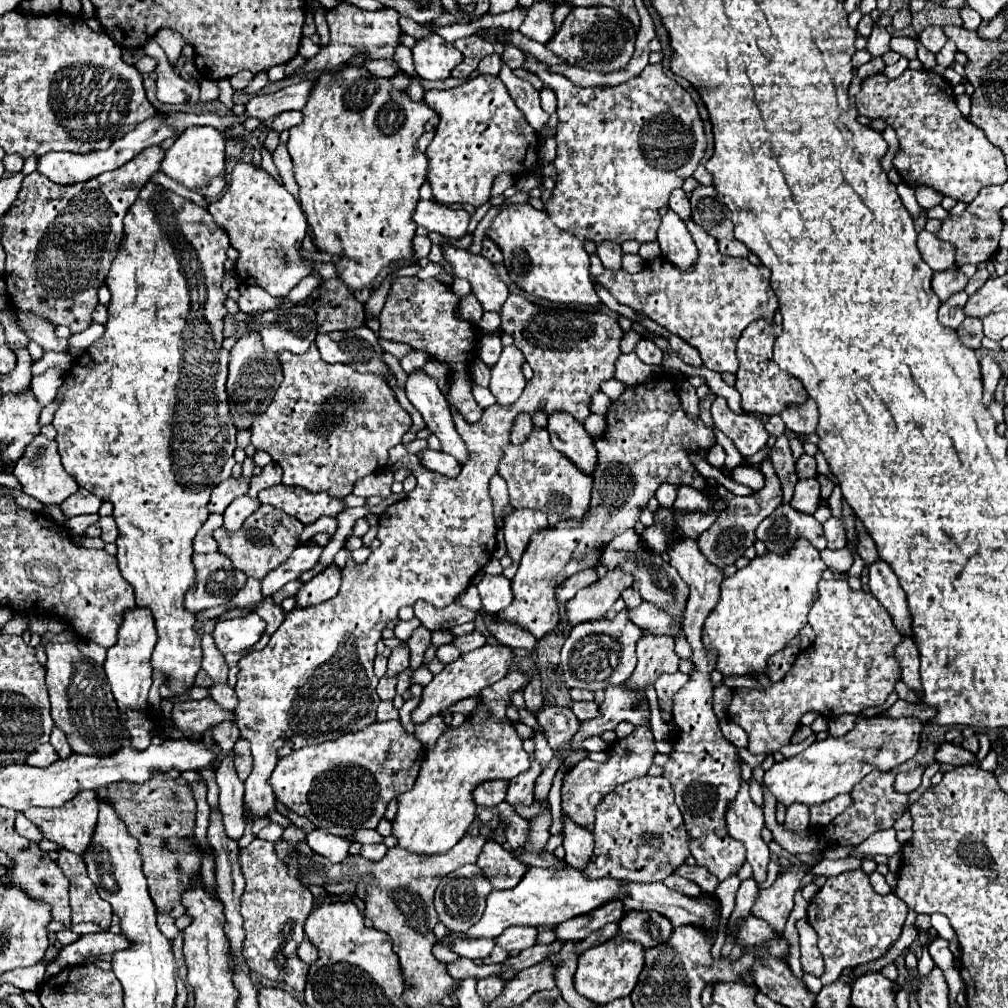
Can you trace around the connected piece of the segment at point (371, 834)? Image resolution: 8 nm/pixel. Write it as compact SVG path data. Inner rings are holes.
M360 830L354 836L356 836L356 842L360 842L360 844L376 844L376 842L382 842L382 836L376 830Z

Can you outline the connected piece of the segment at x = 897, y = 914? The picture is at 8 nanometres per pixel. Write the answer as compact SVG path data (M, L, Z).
M862 870L830 876L808 906L808 922L818 934L818 948L826 964L822 984L838 980L844 968L856 968L884 956L900 938L906 914L908 908L896 894L876 894Z

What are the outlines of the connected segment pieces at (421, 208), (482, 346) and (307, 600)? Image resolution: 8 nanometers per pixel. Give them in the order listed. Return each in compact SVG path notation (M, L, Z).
M420 200L412 218L418 226L428 228L430 232L438 232L446 238L462 238L470 222L466 210L454 210L434 200Z
M486 334L486 336L480 338L480 342L478 342L478 358L480 358L488 368L492 368L492 366L498 362L500 352L502 352L502 342L500 342L498 336Z
M332 564L322 574L312 578L310 582L302 584L300 590L294 594L296 606L298 608L310 608L310 606L316 606L316 604L322 604L322 602L334 598L334 594L340 588L340 574L342 572Z

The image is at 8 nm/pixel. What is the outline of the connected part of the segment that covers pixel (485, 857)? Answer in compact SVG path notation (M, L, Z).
M492 840L484 844L482 856L478 858L476 864L488 876L490 884L496 890L514 888L526 874L526 866L514 860L508 850L504 850L498 842L492 842Z

